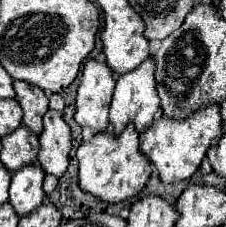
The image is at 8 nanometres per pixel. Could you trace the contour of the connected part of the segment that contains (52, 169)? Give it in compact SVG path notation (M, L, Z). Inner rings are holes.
M49 109L45 113L39 143L41 143L41 151L37 155L37 161L41 163L45 173L53 173L61 177L69 167L71 129L59 111Z

